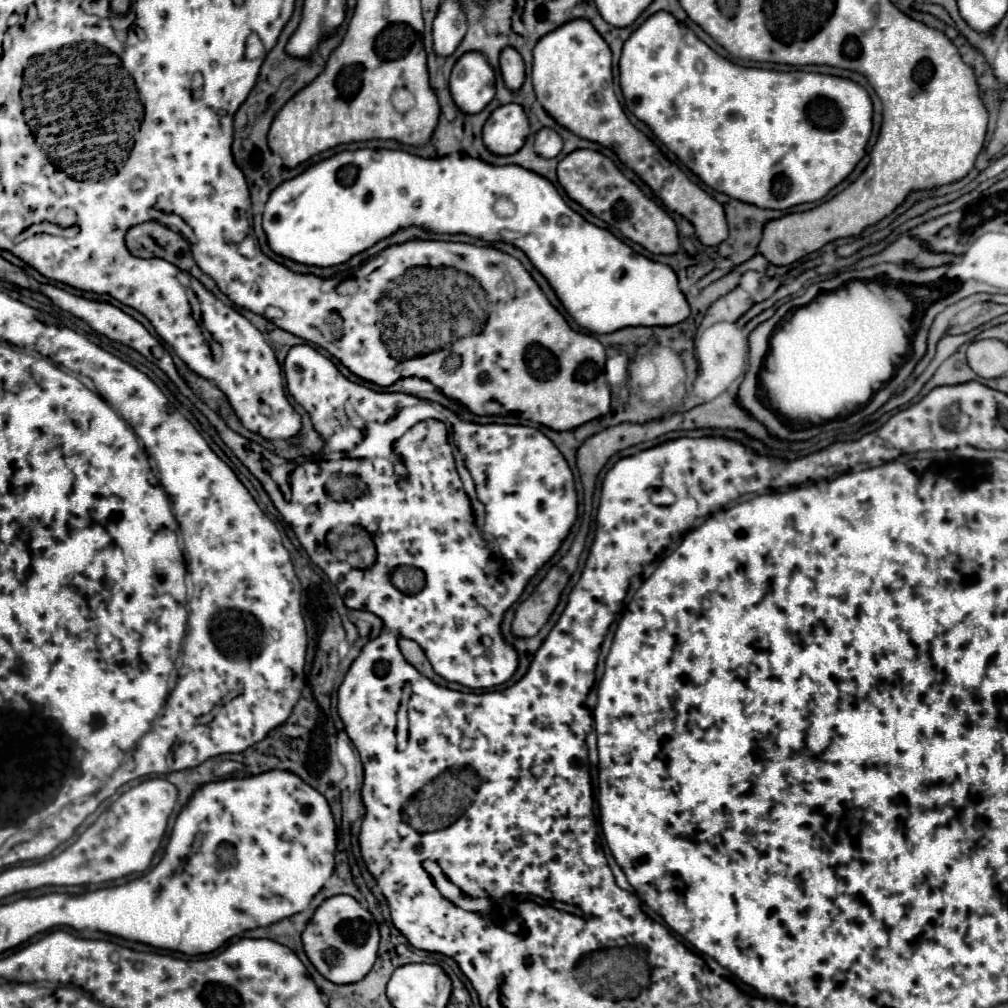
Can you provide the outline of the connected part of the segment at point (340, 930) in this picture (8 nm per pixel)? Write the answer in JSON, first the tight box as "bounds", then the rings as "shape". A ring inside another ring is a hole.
{"bounds":[302,894,378,984],"shape":[[[338,894],[324,900],[302,932],[302,944],[314,968],[334,984],[354,984],[372,970],[378,952],[378,924],[352,896]]]}

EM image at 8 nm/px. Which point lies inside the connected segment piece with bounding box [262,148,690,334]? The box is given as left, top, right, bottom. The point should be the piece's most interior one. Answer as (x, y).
(341, 206)

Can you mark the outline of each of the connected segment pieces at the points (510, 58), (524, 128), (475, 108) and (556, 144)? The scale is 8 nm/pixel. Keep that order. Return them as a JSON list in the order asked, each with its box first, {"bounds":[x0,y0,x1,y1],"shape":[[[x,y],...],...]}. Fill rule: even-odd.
[{"bounds":[500,48,524,92],"shape":[[[508,48],[500,54],[500,66],[502,66],[502,76],[504,76],[504,84],[508,90],[516,92],[522,88],[524,84],[524,62],[522,56]]]},{"bounds":[484,104,530,156],"shape":[[[518,104],[500,106],[500,110],[494,110],[488,122],[484,124],[484,146],[498,156],[516,154],[522,146],[526,136],[530,134],[528,118]]]},{"bounds":[450,54,494,114],"shape":[[[464,54],[450,76],[450,92],[464,114],[478,114],[494,98],[494,70],[482,54]]]},{"bounds":[534,128,562,158],"shape":[[[544,128],[544,130],[540,130],[536,134],[534,150],[542,158],[556,158],[560,154],[560,150],[562,150],[562,138],[554,130]]]}]

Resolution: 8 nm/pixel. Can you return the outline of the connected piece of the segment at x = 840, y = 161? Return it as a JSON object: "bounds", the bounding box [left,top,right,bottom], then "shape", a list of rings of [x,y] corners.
{"bounds":[620,12,872,210],"shape":[[[656,12],[652,14],[626,42],[622,48],[620,58],[620,88],[626,100],[628,110],[642,122],[648,122],[646,126],[654,132],[654,136],[678,156],[678,160],[690,168],[706,186],[728,194],[734,200],[754,204],[758,208],[772,208],[772,210],[786,210],[796,204],[804,202],[816,202],[824,198],[834,186],[838,186],[864,158],[866,144],[872,134],[872,102],[868,92],[858,86],[856,82],[848,78],[838,76],[826,76],[826,74],[814,74],[814,72],[776,72],[776,70],[762,70],[762,68],[742,68],[732,64],[730,60],[718,56],[712,48],[708,48],[696,34],[682,22],[678,22],[668,12]]]}

